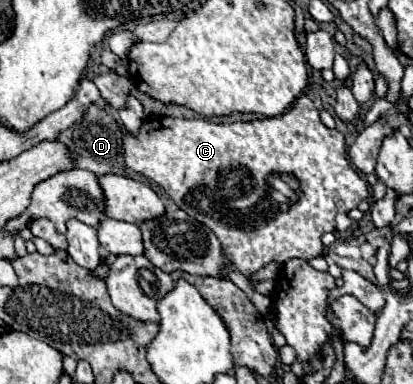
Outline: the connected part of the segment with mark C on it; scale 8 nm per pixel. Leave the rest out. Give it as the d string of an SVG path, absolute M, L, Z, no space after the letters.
M302 95L294 101L292 109L288 109L284 115L278 117L268 117L268 119L254 119L254 121L236 121L236 123L214 123L208 119L184 119L184 117L146 117L138 129L138 133L130 133L124 129L124 137L122 137L122 149L124 149L124 161L126 167L130 167L132 171L152 179L154 183L158 183L160 187L166 189L168 197L182 209L186 211L190 217L198 219L200 223L204 223L208 229L212 229L216 233L216 237L222 243L222 253L226 255L226 259L230 261L230 265L234 265L240 273L244 273L246 277L254 275L258 269L262 269L264 265L268 265L270 261L276 263L286 263L288 259L300 257L300 259L312 259L322 255L322 233L326 231L334 231L334 217L340 211L350 211L354 209L360 201L364 201L368 197L368 183L366 179L350 165L348 155L346 155L346 139L340 131L336 129L328 129L322 125L320 117L318 117L318 109L312 103L312 99L308 95Z

